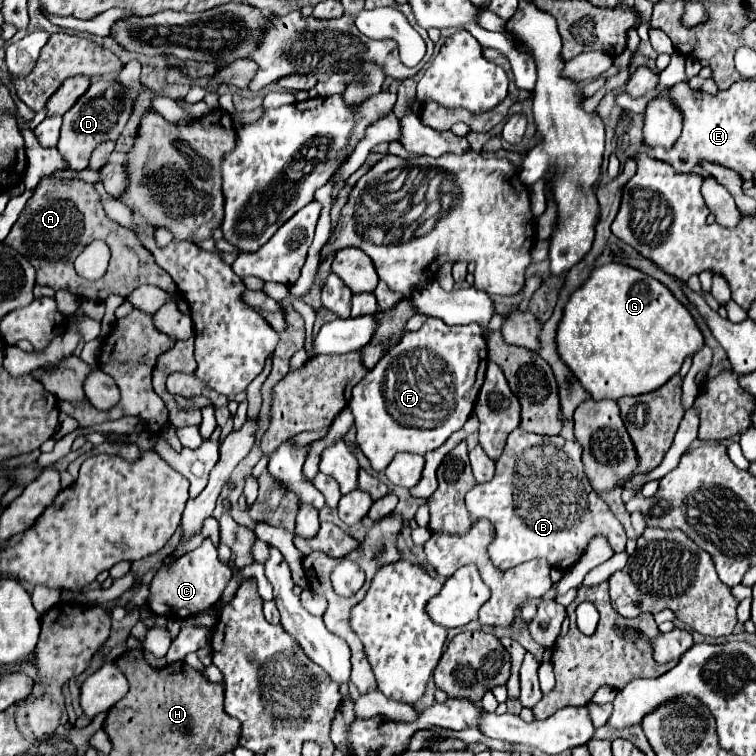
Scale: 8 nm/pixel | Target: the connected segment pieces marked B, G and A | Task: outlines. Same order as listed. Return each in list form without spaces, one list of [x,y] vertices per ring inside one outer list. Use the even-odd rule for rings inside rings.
[[[516,429],[508,435],[504,453],[496,461],[494,479],[466,493],[466,507],[472,519],[488,519],[496,529],[496,539],[490,543],[488,553],[498,569],[510,569],[530,559],[546,559],[566,573],[598,535],[610,541],[614,553],[624,551],[624,527],[594,493],[584,475],[580,455],[582,447],[576,441]]]
[[[624,263],[596,267],[582,289],[574,291],[558,325],[558,353],[592,399],[642,395],[676,375],[686,357],[704,347],[704,335],[692,313],[672,291]]]
[[[42,177],[4,243],[26,255],[26,259],[36,269],[38,285],[52,287],[54,291],[64,289],[78,297],[96,301],[104,301],[108,295],[128,297],[136,287],[144,283],[162,287],[166,291],[176,291],[170,275],[156,265],[154,255],[138,241],[136,233],[108,219],[98,193],[84,181],[52,181],[48,177]],[[94,239],[102,239],[110,247],[112,257],[110,267],[102,279],[86,281],[74,271],[74,259]]]

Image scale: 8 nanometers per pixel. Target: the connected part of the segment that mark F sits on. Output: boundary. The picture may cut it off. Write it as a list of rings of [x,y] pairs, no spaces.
[[[428,319],[418,331],[412,331],[412,333],[406,333],[402,337],[402,341],[392,349],[388,351],[378,363],[376,367],[366,375],[366,379],[362,379],[354,391],[352,391],[352,401],[350,401],[350,409],[352,409],[352,415],[354,415],[354,423],[356,423],[356,443],[358,447],[362,449],[362,453],[370,459],[372,463],[372,469],[374,471],[384,471],[390,461],[394,459],[396,453],[402,453],[402,451],[408,451],[408,453],[418,453],[418,455],[426,455],[428,451],[434,451],[438,449],[452,433],[456,433],[468,419],[468,415],[472,413],[474,409],[474,401],[478,397],[478,391],[484,383],[484,373],[480,369],[480,379],[478,379],[478,367],[488,363],[488,357],[486,357],[486,339],[482,335],[482,331],[478,331],[478,325],[446,325],[442,319]]]

